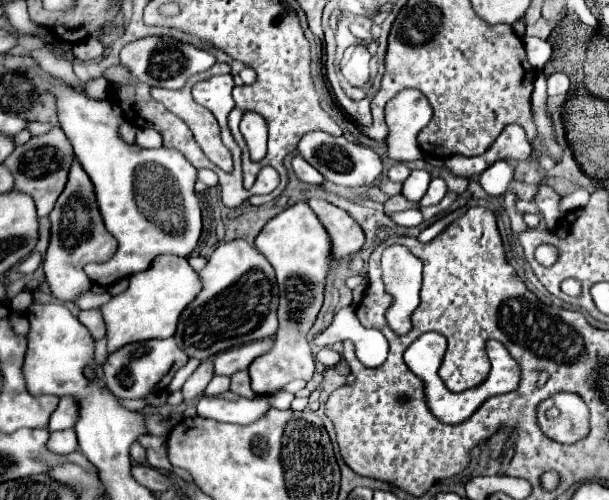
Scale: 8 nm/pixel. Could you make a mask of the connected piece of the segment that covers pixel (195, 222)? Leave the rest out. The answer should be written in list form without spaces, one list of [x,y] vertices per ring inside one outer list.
[[[50,78],[48,80],[48,92],[52,92],[52,96],[56,100],[60,128],[68,136],[70,144],[74,146],[76,158],[80,160],[82,168],[86,170],[86,174],[90,176],[90,180],[94,184],[96,200],[98,200],[106,230],[112,236],[116,236],[116,240],[118,240],[118,250],[108,262],[88,264],[84,268],[88,278],[100,286],[110,286],[124,276],[132,276],[136,272],[142,272],[160,254],[188,256],[196,248],[200,232],[202,232],[202,216],[200,216],[202,212],[200,212],[196,192],[194,192],[196,168],[176,150],[170,150],[164,146],[158,150],[142,150],[136,144],[126,144],[118,132],[120,124],[124,122],[124,114],[122,114],[118,104],[116,104],[116,114],[114,114],[114,102],[112,100],[100,100],[100,102],[90,100],[80,88],[70,86],[62,78]]]

